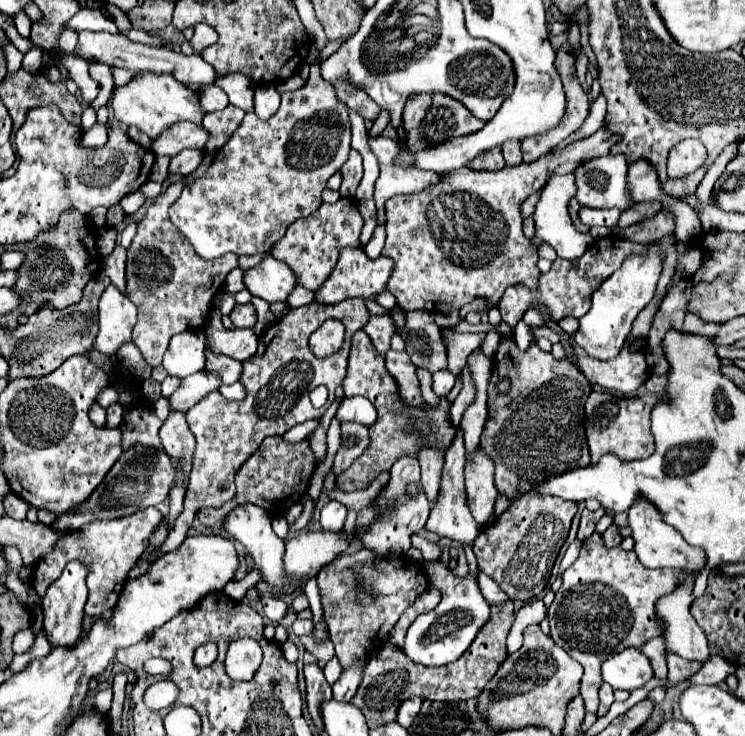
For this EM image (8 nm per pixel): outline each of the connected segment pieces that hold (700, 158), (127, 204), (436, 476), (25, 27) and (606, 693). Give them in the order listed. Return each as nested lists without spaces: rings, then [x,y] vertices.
[[[686,138],[678,142],[668,156],[668,176],[682,178],[698,170],[706,160],[706,148],[700,140]]]
[[[134,192],[134,194],[130,194],[130,196],[124,196],[124,200],[120,202],[120,206],[124,208],[124,212],[126,214],[132,214],[132,212],[136,212],[142,204],[144,204],[144,196],[140,194],[140,192]]]
[[[424,448],[418,456],[420,468],[422,468],[422,484],[426,488],[426,496],[430,502],[434,502],[438,484],[440,484],[440,470],[444,464],[444,452],[434,452],[434,448]]]
[[[22,11],[13,17],[14,25],[20,35],[29,37],[31,32],[32,22],[29,17]]]
[[[604,684],[600,688],[600,708],[598,708],[598,716],[604,716],[608,712],[608,708],[612,706],[614,700],[614,690],[609,684]]]

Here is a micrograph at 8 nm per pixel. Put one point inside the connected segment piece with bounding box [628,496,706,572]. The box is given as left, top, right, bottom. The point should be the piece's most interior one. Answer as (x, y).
(657, 544)

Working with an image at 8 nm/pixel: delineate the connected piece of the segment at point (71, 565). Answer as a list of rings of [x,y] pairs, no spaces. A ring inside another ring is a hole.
[[[78,560],[68,562],[62,576],[52,582],[44,594],[44,628],[48,632],[48,640],[52,646],[68,646],[76,644],[78,636],[82,636],[82,616],[84,616],[84,604],[88,598],[88,586],[86,586],[86,566]]]

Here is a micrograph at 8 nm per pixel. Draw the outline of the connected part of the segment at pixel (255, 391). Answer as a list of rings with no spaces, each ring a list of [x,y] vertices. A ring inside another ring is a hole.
[[[358,298],[342,300],[338,304],[312,302],[308,306],[290,310],[258,336],[258,352],[252,358],[242,362],[244,370],[240,376],[240,384],[246,390],[244,400],[240,402],[226,400],[220,394],[220,390],[212,390],[208,392],[208,396],[204,396],[198,404],[194,404],[186,412],[188,426],[196,436],[194,468],[192,468],[190,484],[184,498],[184,510],[178,516],[174,530],[170,530],[164,546],[158,550],[156,556],[172,552],[174,548],[178,548],[178,544],[184,542],[198,508],[202,506],[220,508],[224,502],[236,496],[234,476],[242,468],[242,464],[260,448],[266,436],[284,434],[292,426],[306,420],[320,418],[328,410],[328,406],[334,402],[334,390],[338,384],[342,384],[344,370],[348,368],[348,352],[350,352],[352,336],[356,330],[366,326],[368,320],[370,320],[370,312],[364,300],[358,300]],[[326,318],[338,318],[344,322],[346,340],[334,356],[328,356],[326,360],[318,360],[308,350],[308,338],[316,328],[322,326]],[[318,384],[324,384],[330,392],[328,402],[322,408],[314,408],[308,396]]]

